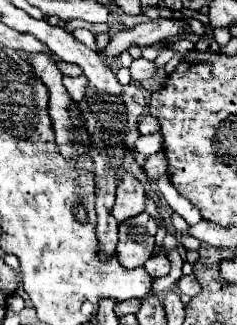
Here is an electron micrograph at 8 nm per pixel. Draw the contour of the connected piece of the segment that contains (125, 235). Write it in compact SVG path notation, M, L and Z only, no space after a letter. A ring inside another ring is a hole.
M141 212L129 218L129 222L119 224L117 256L125 268L143 266L145 260L153 254L155 230L157 224L147 212Z

